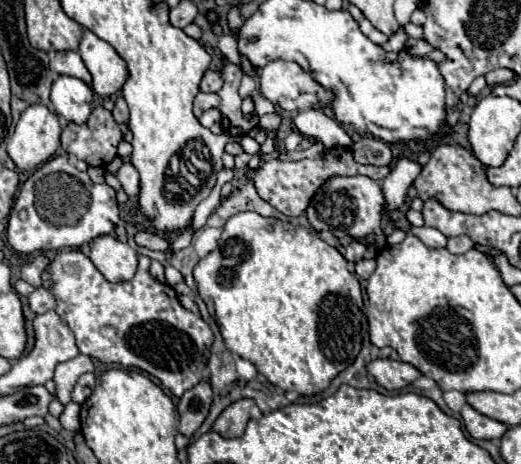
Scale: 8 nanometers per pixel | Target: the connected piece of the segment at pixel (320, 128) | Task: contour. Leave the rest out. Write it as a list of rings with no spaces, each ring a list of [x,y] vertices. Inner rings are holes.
[[[303,110],[297,112],[293,124],[303,136],[315,138],[325,144],[325,148],[351,148],[351,136],[323,110]]]

